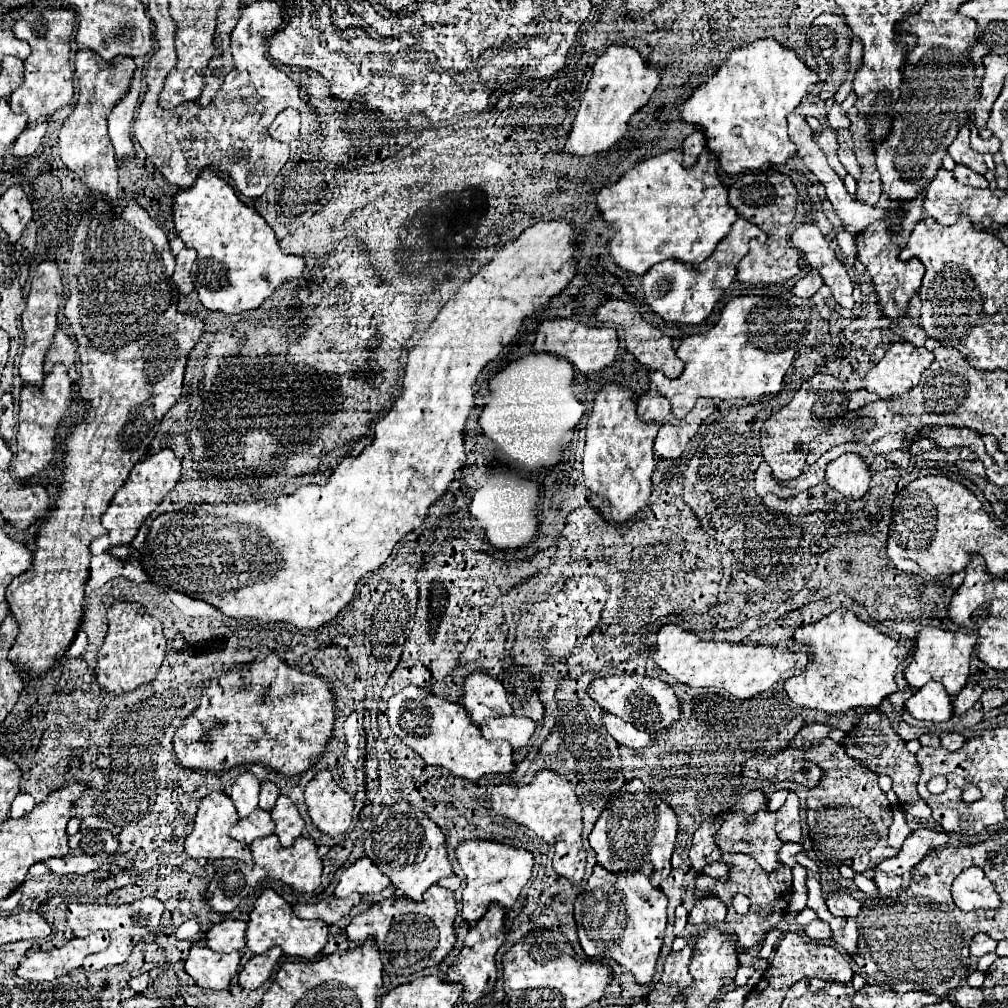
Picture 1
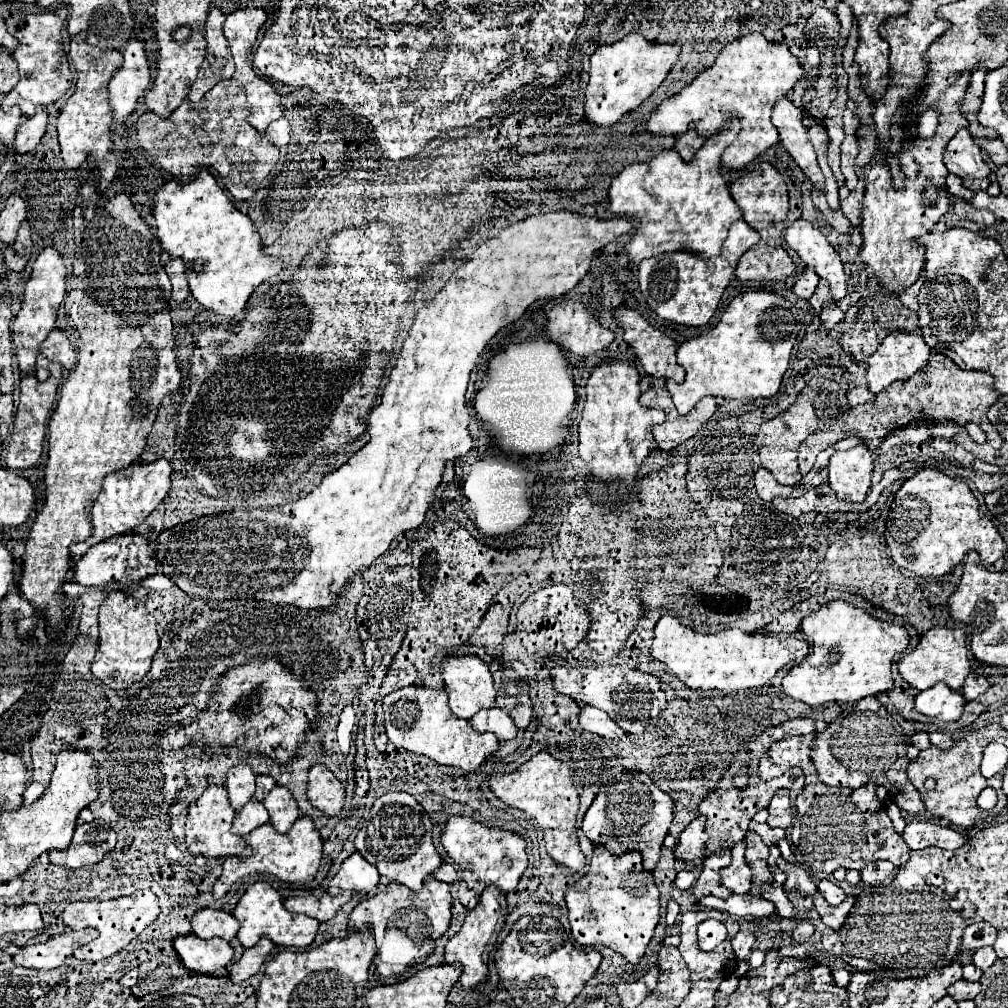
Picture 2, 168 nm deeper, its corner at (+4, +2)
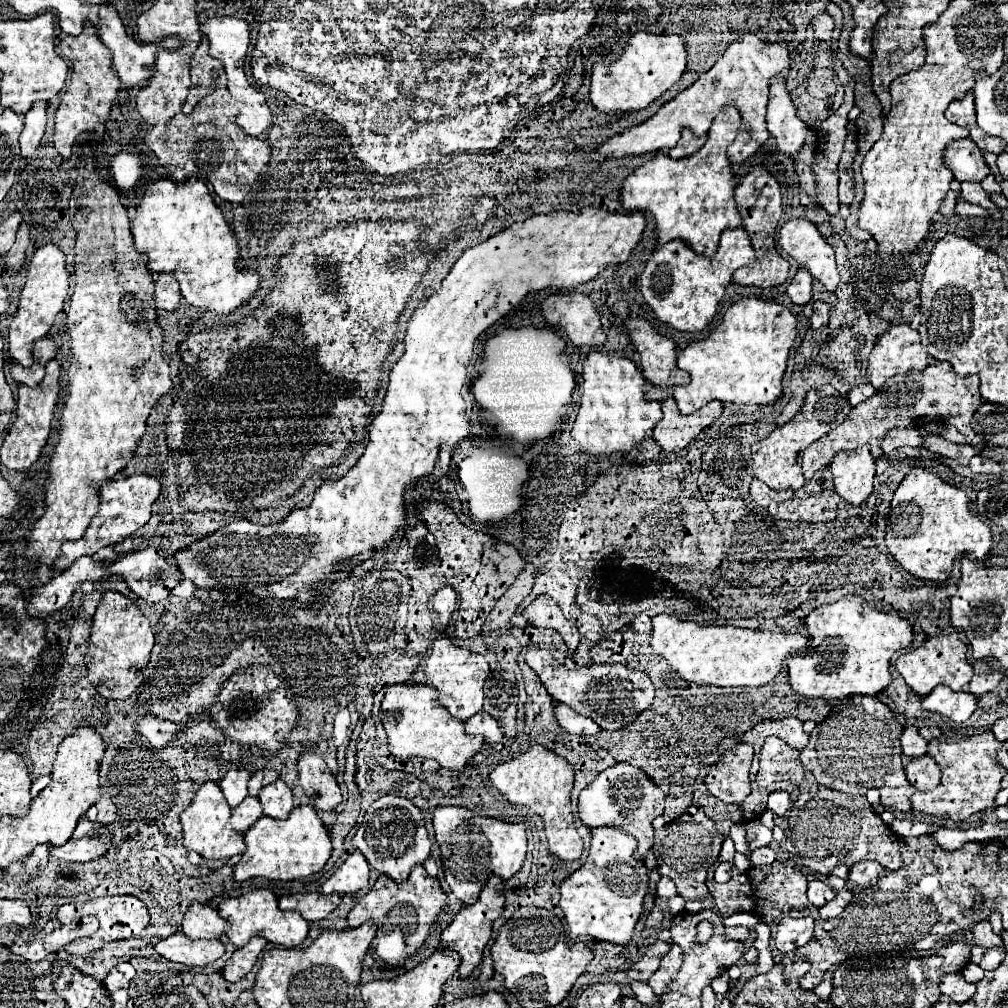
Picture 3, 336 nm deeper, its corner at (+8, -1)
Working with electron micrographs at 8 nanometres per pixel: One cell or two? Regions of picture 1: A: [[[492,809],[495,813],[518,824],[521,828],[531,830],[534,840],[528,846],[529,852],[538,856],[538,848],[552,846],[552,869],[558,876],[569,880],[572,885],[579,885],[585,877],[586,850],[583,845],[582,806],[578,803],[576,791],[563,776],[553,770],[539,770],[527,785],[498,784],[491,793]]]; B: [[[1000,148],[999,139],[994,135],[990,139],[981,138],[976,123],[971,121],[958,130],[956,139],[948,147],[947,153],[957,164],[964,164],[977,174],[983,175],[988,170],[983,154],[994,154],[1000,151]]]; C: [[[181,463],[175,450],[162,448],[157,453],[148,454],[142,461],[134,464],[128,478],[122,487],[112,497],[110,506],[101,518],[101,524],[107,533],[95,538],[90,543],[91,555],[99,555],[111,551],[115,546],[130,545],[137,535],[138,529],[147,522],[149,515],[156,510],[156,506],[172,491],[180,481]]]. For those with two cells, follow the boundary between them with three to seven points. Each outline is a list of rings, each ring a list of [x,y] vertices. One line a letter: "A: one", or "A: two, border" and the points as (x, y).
A: one
B: two, border (968, 124), (970, 132), (969, 144), (982, 155)
C: one

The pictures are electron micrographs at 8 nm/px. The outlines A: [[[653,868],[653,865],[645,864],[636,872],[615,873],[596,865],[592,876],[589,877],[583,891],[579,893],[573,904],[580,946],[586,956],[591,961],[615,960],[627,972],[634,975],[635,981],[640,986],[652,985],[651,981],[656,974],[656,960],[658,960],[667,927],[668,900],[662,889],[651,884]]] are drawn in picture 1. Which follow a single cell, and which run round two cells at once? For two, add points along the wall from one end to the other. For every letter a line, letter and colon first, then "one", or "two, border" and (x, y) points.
A: one

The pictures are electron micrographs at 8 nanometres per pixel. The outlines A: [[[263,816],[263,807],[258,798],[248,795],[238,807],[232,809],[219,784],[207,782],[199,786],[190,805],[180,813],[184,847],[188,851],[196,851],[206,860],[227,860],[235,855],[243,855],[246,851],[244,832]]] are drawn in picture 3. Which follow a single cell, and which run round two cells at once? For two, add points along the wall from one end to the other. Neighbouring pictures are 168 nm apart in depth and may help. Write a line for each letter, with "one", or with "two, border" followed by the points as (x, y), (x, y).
A: two, border (232, 809), (229, 823), (242, 834)

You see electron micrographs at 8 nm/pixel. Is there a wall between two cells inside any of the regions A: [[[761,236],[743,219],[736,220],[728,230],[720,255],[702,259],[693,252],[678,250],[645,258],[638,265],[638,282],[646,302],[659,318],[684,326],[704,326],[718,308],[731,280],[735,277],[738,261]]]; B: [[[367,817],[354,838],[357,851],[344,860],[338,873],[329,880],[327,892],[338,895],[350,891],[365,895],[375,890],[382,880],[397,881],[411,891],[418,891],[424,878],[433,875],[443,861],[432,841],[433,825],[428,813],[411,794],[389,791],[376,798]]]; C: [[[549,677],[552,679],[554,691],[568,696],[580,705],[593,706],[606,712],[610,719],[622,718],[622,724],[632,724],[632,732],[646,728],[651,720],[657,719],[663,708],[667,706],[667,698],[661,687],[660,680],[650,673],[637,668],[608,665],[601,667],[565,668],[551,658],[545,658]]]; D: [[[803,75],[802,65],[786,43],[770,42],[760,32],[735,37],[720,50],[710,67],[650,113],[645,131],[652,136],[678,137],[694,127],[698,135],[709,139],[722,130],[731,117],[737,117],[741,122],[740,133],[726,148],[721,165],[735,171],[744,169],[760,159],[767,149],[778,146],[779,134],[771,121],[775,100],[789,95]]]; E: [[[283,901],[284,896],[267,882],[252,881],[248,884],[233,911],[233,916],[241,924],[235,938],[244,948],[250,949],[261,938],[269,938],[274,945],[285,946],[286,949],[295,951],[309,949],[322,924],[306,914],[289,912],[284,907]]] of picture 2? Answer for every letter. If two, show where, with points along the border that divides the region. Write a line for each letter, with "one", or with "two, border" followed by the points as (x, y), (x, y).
A: one
B: two, border (357, 851), (375, 867), (382, 879)
C: one
D: one
E: one

